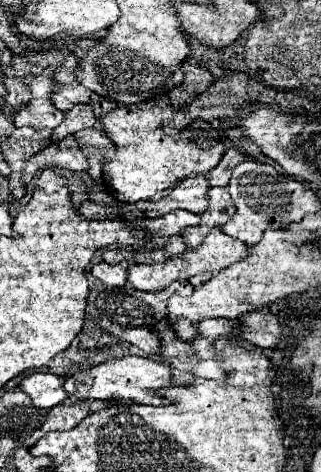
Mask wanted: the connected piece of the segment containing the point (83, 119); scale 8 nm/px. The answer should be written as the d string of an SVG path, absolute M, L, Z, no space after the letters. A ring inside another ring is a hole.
M79 103L73 109L69 109L65 113L65 119L61 121L61 125L53 129L53 141L59 141L59 139L63 139L67 135L73 135L73 133L77 133L81 129L93 127L95 123L97 123L97 119L95 119L95 115L91 111L91 105Z

